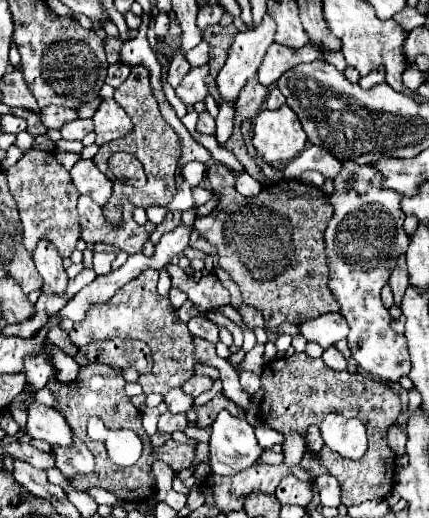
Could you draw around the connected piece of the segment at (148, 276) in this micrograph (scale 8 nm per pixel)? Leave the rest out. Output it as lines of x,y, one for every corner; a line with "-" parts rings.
156,270
142,272
138,278
134,278
134,282
128,282
126,286
122,286
108,302
94,306
82,324
74,324
74,330
70,332
70,340
76,346
86,346
90,342
110,340
116,336
136,338
146,342
152,350
154,366
148,376
138,378
138,384
142,386
144,394
158,392
164,396
172,388
180,388
194,374
196,358
192,354
192,340
190,340
190,332
186,324
178,320
178,314
170,306
168,298
166,296
162,298
156,292
156,282
158,282

